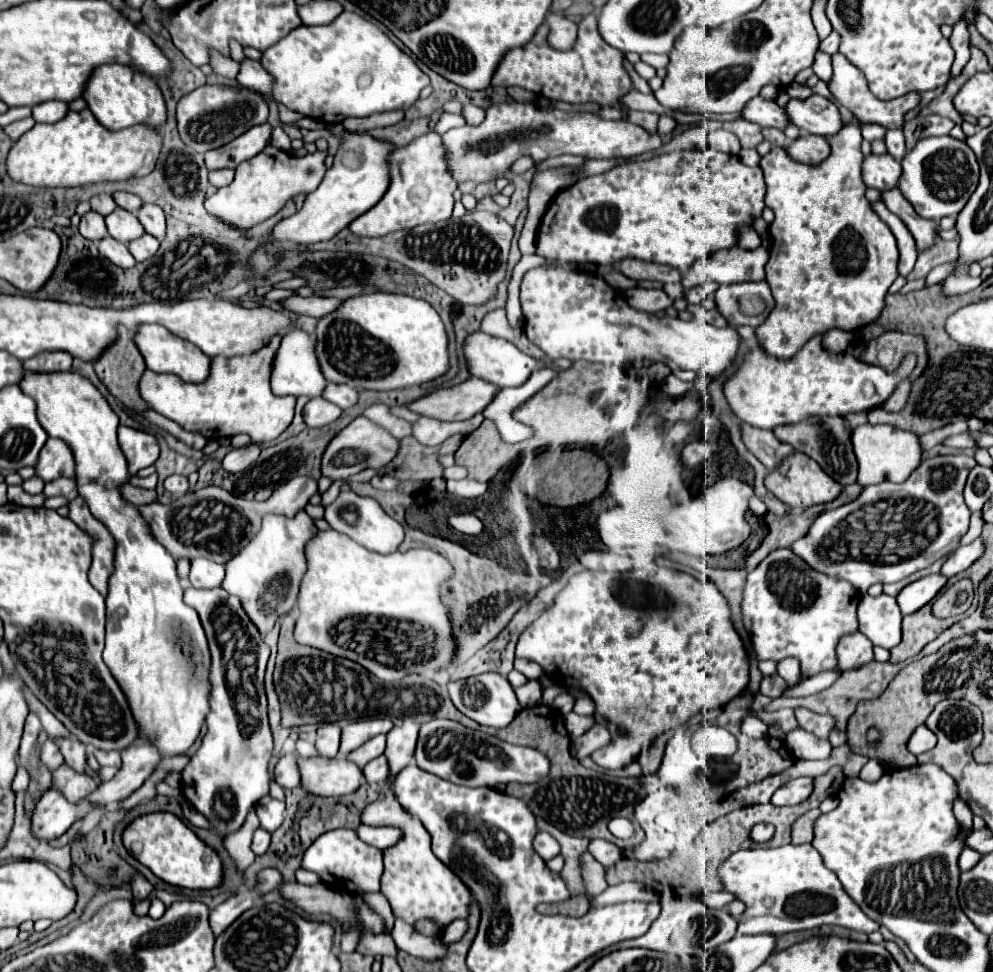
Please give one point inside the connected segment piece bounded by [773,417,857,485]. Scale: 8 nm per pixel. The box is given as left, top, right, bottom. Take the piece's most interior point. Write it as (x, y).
(828, 441)

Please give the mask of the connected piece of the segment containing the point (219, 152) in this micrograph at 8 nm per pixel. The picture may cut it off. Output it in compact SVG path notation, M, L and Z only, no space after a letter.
M261 123L257 127L251 127L245 135L233 139L233 143L227 143L225 147L213 149L205 153L205 167L207 171L213 169L235 169L245 159L255 157L269 141L271 125Z

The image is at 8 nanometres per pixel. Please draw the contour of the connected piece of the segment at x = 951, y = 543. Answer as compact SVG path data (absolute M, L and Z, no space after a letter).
M963 453L925 459L905 483L895 485L885 481L881 485L869 485L855 501L839 509L821 513L813 521L809 533L803 539L795 541L791 549L799 557L803 557L809 563L809 567L827 575L835 575L839 579L845 579L861 593L867 593L867 589L875 583L901 581L911 573L933 565L937 559L951 555L951 551L959 547L961 537L969 529L969 517L971 517L971 511L969 507L965 507L961 491L965 487L965 479L969 471L975 465L977 461Z

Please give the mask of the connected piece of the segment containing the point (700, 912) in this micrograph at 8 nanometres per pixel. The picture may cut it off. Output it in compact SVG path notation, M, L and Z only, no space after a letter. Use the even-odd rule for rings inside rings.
M671 899L661 903L661 915L651 925L651 929L637 937L629 939L625 943L617 943L617 949L629 949L629 947L645 947L655 951L665 951L671 955L693 955L699 943L703 947L715 947L719 943L725 943L733 939L737 931L737 919L729 915L729 911L723 909L711 909L701 899ZM719 917L719 919L715 919Z

